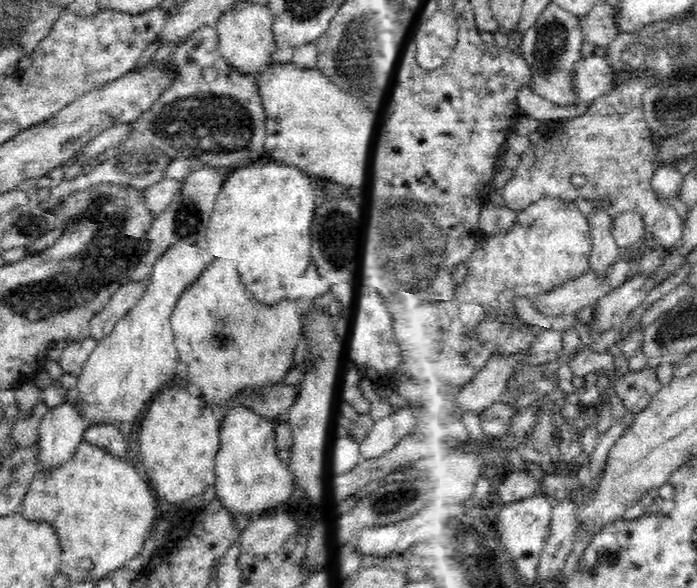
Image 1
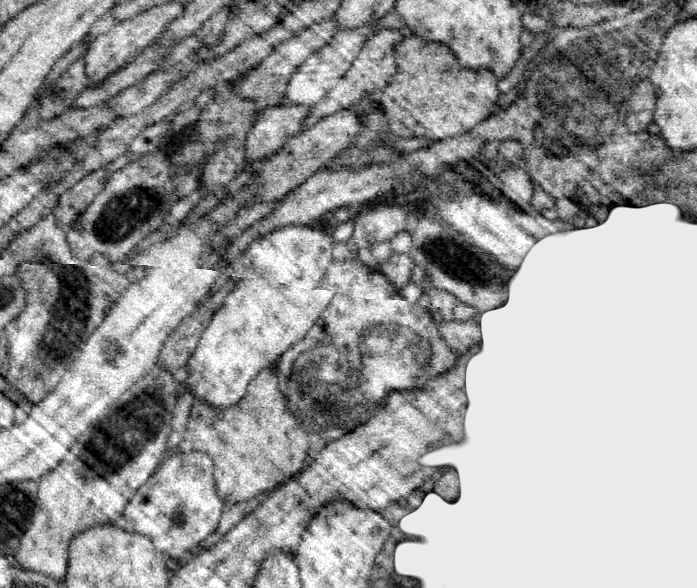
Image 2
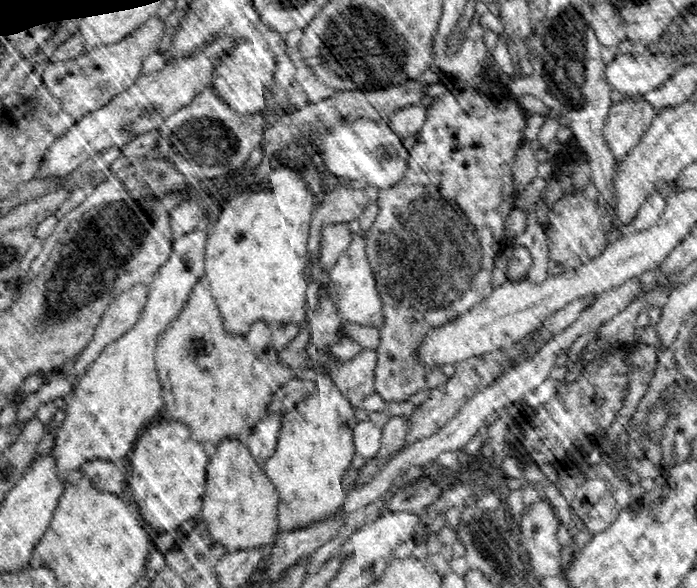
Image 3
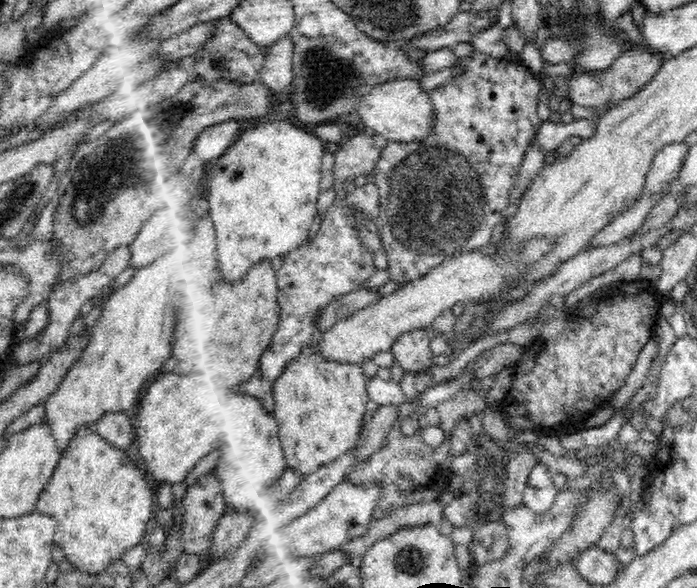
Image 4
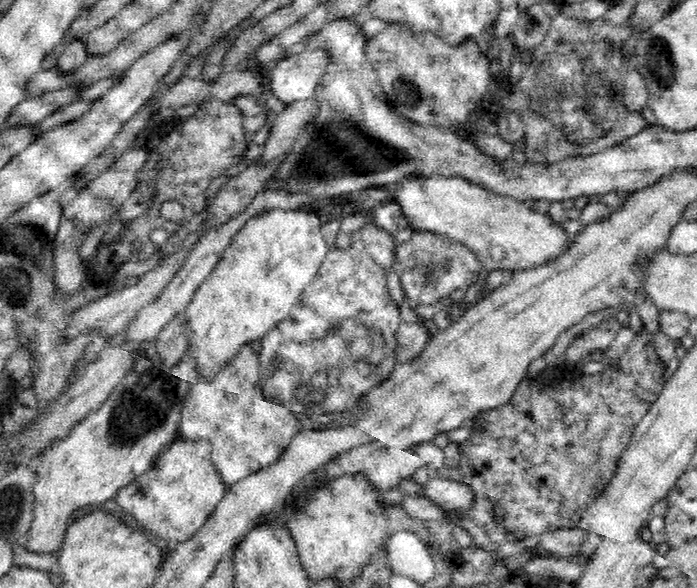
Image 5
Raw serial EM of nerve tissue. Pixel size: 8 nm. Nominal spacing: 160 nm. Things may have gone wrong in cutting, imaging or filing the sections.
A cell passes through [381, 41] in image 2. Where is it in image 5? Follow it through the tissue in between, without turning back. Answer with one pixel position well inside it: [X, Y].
[289, 123]

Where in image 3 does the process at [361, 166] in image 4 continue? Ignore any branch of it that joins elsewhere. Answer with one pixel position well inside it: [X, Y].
[344, 205]

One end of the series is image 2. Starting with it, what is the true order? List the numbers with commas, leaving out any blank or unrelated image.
2, 5, 4, 3, 1

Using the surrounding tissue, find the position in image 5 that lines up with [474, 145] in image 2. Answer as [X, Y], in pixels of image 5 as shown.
[472, 142]

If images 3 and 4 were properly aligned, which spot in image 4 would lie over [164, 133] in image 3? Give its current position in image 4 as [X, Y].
[165, 52]

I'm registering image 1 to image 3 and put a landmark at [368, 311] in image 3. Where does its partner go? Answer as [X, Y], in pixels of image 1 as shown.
[370, 330]

